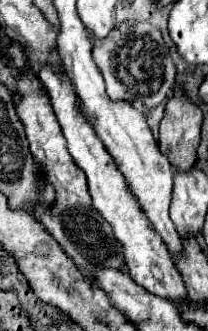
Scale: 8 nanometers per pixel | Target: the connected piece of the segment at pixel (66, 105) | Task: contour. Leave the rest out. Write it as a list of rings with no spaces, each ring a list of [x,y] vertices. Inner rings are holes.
[[[41,67],[39,79],[41,79],[47,95],[51,97],[57,121],[67,139],[69,153],[87,175],[89,191],[93,197],[93,207],[111,223],[115,237],[123,243],[131,279],[137,285],[141,285],[143,289],[147,289],[149,293],[177,303],[179,297],[187,295],[185,283],[183,283],[179,271],[175,269],[167,247],[163,247],[163,239],[159,239],[159,235],[155,235],[155,229],[151,227],[151,223],[147,223],[147,219],[143,219],[143,211],[139,211],[139,203],[135,203],[135,195],[131,195],[131,191],[127,191],[127,183],[123,183],[123,175],[119,175],[115,161],[111,159],[111,155],[107,155],[107,149],[95,135],[93,127],[87,125],[87,119],[79,113],[79,107],[75,103],[77,95],[75,95],[75,89],[71,87],[69,79],[59,75],[51,67]]]

